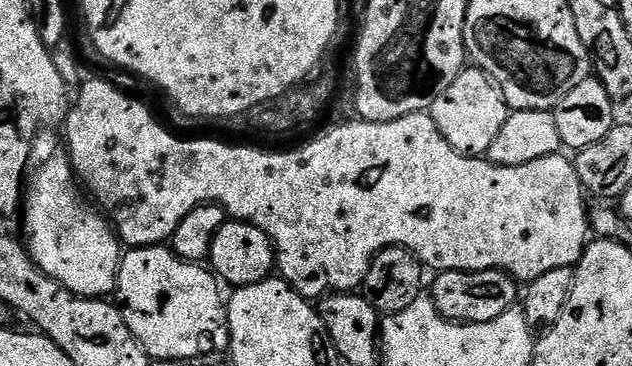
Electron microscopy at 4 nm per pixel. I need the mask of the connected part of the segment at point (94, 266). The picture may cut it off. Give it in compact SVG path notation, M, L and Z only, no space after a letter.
M69 157L50 158L39 168L34 183L31 186L29 183L25 191L24 209L20 214L22 230L26 233L24 245L30 253L30 259L50 278L64 284L64 288L68 288L70 293L78 294L82 298L102 300L113 295L118 289L118 269L122 263L124 246L113 225L89 201L86 203L78 195L77 185L79 186L79 183L76 181Z

